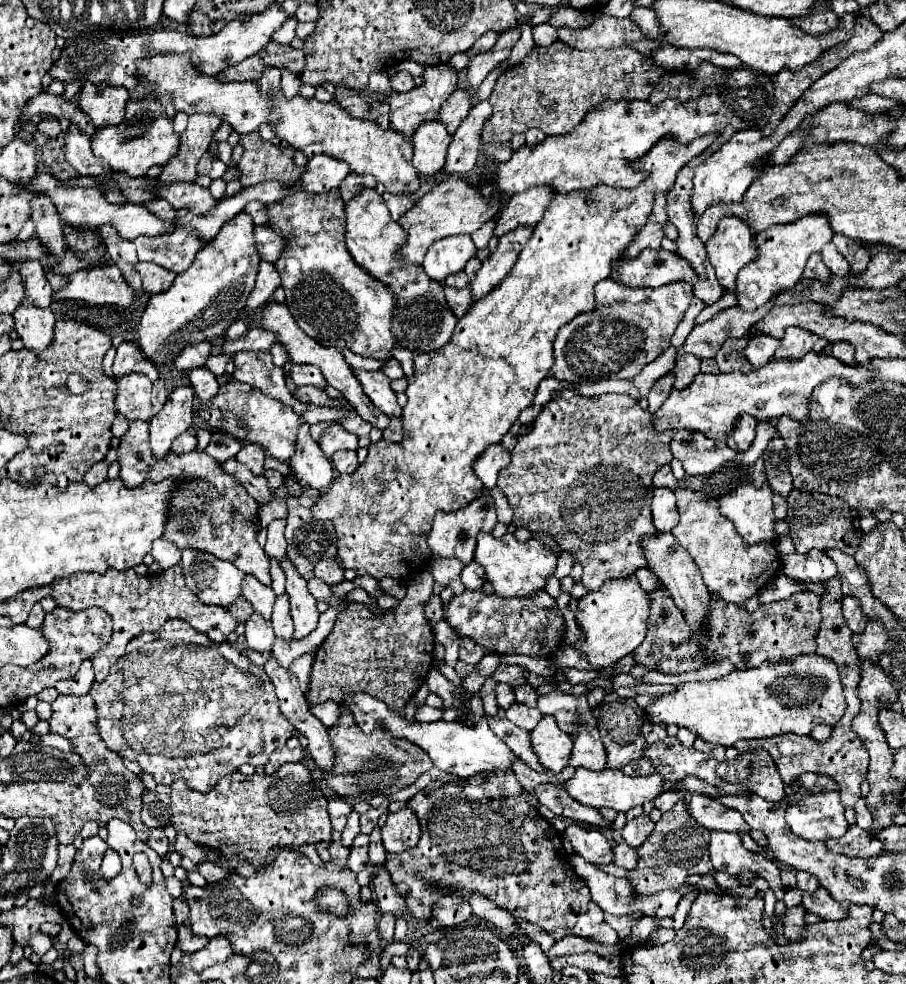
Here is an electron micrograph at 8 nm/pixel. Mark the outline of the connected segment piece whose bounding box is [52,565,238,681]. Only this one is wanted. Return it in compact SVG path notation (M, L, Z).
M180 565L170 567L154 577L138 577L134 569L126 569L126 571L108 569L104 575L76 573L76 575L64 577L64 579L56 579L52 583L52 597L60 607L80 607L80 609L100 607L112 615L112 619L114 619L112 641L92 657L92 665L94 665L98 681L102 681L108 675L110 667L124 655L124 649L132 637L140 635L142 631L158 633L164 627L166 619L182 619L182 621L190 623L196 631L210 635L210 641L214 641L214 643L224 643L226 637L238 625L238 621L230 615L228 609L204 605L186 587Z

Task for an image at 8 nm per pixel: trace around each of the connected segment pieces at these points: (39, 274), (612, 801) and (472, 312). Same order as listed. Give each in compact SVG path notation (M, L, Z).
M28 261L22 265L20 275L24 279L24 289L26 289L26 301L24 305L36 305L36 307L50 307L52 303L52 289L46 281L42 265L38 261Z
M576 769L574 779L570 779L566 785L566 791L570 793L570 797L574 797L578 803L588 805L588 807L610 807L614 811L622 811L626 813L628 809L636 807L636 805L644 805L646 801L654 801L658 795L662 795L664 789L664 781L662 775L654 773L648 777L628 777L618 769L604 769L604 771L588 771L588 769Z
M704 135L688 145L676 143L670 137L660 139L650 153L634 163L634 169L650 173L636 189L596 185L588 189L588 193L574 191L554 197L508 277L468 309L458 321L448 345L432 353L416 355L414 373L408 377L408 403L402 413L404 439L400 443L372 443L368 447L368 459L352 475L338 475L312 509L316 519L332 521L338 537L338 555L344 561L344 567L356 569L358 575L372 575L374 579L408 579L426 565L426 559L430 559L426 541L434 513L458 511L474 501L484 489L472 463L486 447L500 443L520 411L532 405L538 383L548 377L550 367L554 365L552 341L556 339L556 331L578 313L594 309L594 285L610 277L612 261L618 253L624 253L632 243L632 237L636 237L638 229L648 221L656 191L668 191L674 185L676 173L714 139L716 135Z

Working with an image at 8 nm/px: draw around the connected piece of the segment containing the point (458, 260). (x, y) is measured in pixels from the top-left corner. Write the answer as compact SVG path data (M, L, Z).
M456 235L456 237L446 237L442 241L436 241L428 249L422 265L430 279L442 283L448 275L462 271L472 257L476 257L476 245L472 237Z

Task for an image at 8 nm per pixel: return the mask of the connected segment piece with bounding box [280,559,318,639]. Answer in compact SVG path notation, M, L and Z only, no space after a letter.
M286 559L280 565L286 573L286 593L290 595L292 619L294 619L294 639L304 639L318 625L316 599L306 587L306 581L300 577L296 567Z

